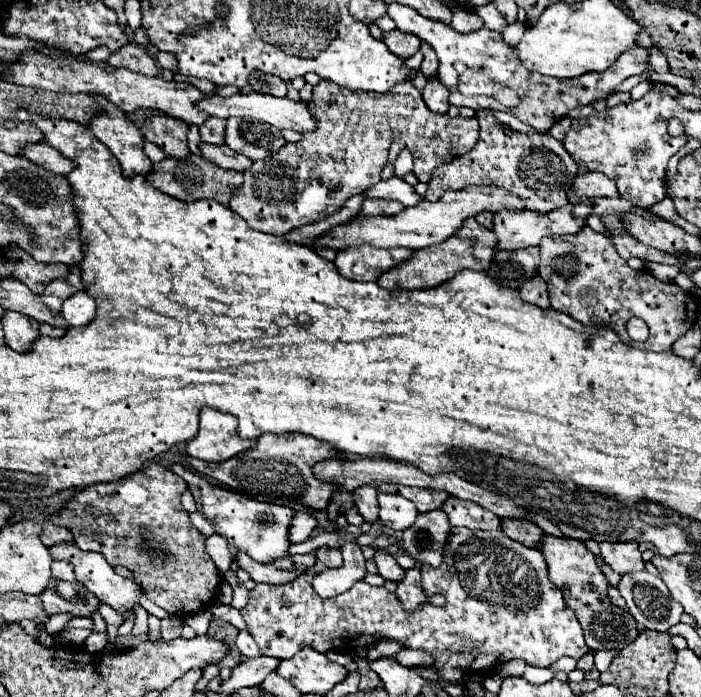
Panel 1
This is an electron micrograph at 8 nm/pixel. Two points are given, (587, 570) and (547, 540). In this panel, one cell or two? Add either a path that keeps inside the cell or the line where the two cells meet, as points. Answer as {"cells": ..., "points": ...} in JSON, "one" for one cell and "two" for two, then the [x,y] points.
{"cells":"one","points":[[567,554]]}

